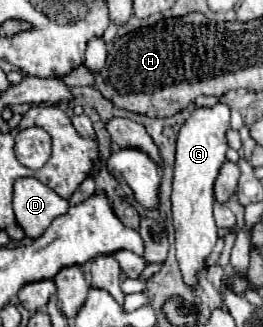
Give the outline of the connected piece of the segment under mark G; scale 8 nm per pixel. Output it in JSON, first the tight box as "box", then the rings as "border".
{"box":[171,103,229,289],"border":[[[217,103],[215,107],[201,107],[197,111],[191,113],[191,117],[187,119],[187,123],[183,125],[183,129],[179,131],[177,137],[177,159],[175,159],[175,177],[173,177],[173,193],[171,193],[171,201],[173,201],[173,225],[175,225],[175,249],[177,249],[177,263],[183,275],[183,283],[193,289],[197,287],[199,275],[205,271],[205,261],[209,259],[215,243],[217,243],[217,227],[213,221],[213,183],[217,179],[217,173],[221,169],[221,165],[227,161],[225,153],[227,153],[227,139],[225,133],[229,129],[229,107],[223,103]]]}

